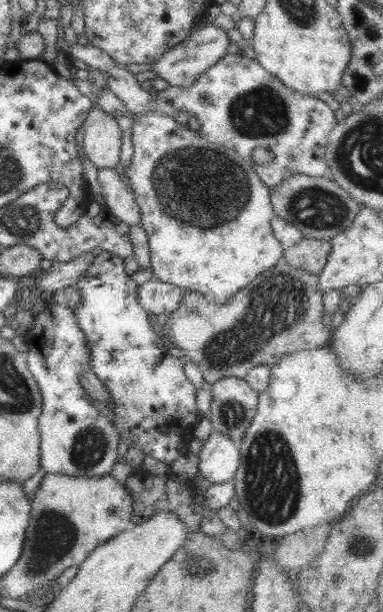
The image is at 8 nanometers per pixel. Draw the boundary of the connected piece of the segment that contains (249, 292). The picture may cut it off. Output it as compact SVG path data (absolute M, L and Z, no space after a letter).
M282 260L236 292L226 304L208 303L202 294L184 290L180 307L170 314L163 332L172 344L184 353L187 361L193 361L199 366L208 386L224 377L243 379L247 371L254 366L266 365L272 368L278 364L282 356L290 352L328 346L334 327L331 324L324 324L324 293L319 288L317 274L292 267Z

